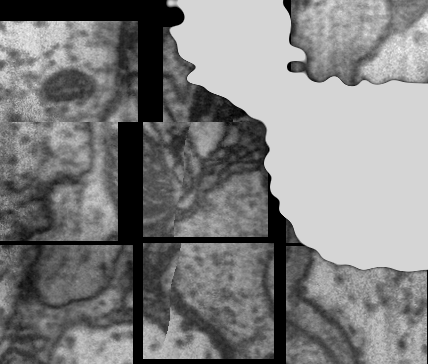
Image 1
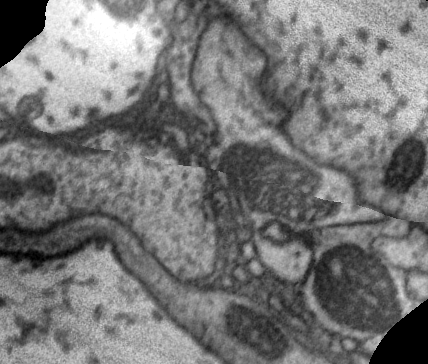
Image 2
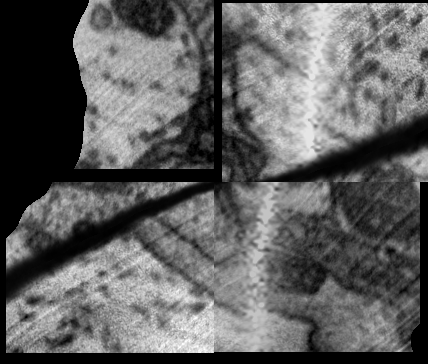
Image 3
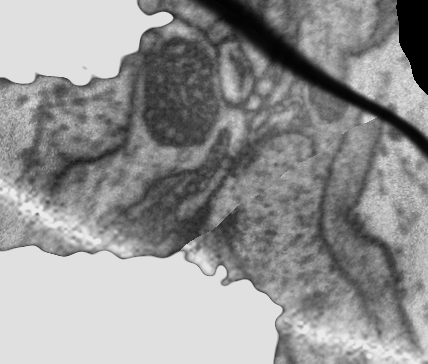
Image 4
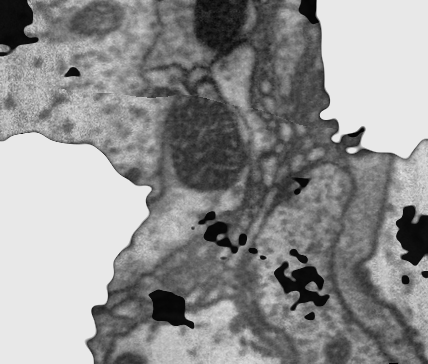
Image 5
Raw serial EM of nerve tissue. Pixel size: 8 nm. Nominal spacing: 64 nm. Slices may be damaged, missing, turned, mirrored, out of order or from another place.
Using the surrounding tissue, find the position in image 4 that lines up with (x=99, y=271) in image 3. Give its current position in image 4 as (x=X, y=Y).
(x=402, y=224)

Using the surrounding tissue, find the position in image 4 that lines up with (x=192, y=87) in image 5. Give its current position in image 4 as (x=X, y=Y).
(x=213, y=39)

